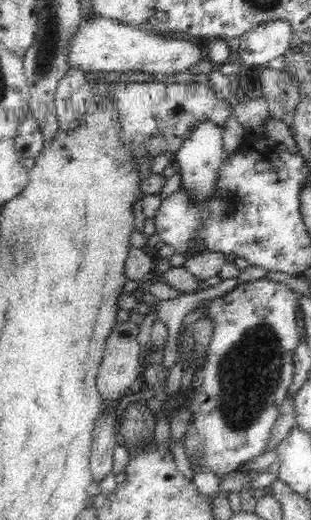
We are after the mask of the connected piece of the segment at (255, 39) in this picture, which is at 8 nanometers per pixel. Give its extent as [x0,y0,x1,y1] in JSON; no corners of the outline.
[237,18,292,68]

